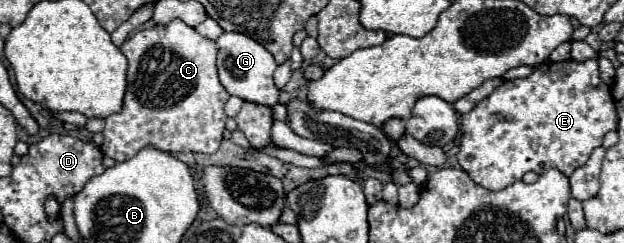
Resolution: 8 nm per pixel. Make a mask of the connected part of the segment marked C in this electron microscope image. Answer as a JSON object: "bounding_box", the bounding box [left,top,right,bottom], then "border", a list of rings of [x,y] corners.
{"bounding_box":[101,19,229,161],"border":[[[175,19],[163,27],[155,25],[151,29],[137,31],[133,37],[129,37],[123,43],[121,53],[129,61],[127,93],[123,101],[123,111],[109,115],[105,119],[105,129],[103,129],[105,139],[101,151],[115,161],[127,161],[147,145],[159,147],[161,151],[169,153],[181,153],[181,151],[215,153],[223,139],[225,121],[227,121],[223,107],[229,99],[229,93],[225,91],[225,87],[217,77],[217,67],[215,67],[217,43],[199,35],[193,27],[185,25],[183,21]]]}

